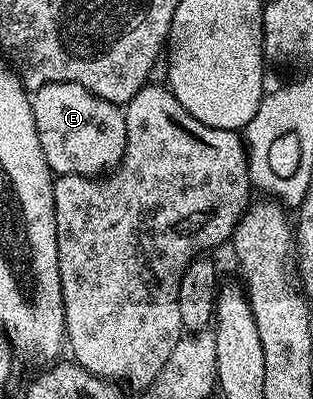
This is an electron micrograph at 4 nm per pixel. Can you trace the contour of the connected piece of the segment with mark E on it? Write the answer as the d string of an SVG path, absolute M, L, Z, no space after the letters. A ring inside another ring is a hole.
M48 82L32 91L33 115L35 128L39 132L39 148L43 148L43 156L54 175L84 174L86 176L101 176L112 171L121 163L125 151L125 112L116 102L103 100L93 94L83 84L74 82Z

